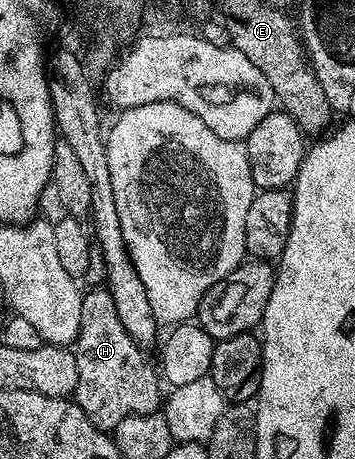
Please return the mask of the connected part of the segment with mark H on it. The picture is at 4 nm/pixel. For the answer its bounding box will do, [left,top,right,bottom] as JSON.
[73,288,161,432]

